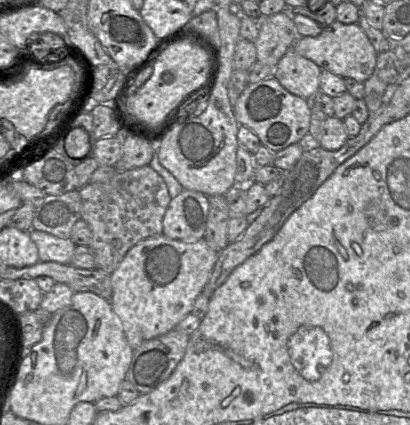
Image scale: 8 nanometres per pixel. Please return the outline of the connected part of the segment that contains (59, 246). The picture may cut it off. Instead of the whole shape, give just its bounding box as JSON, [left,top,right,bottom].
[29,229,76,264]

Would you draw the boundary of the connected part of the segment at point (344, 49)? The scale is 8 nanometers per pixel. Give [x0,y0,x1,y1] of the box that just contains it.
[293,21,378,83]

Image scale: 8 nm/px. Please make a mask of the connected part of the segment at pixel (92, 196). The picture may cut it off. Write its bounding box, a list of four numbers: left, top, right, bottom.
[79,165,171,274]

